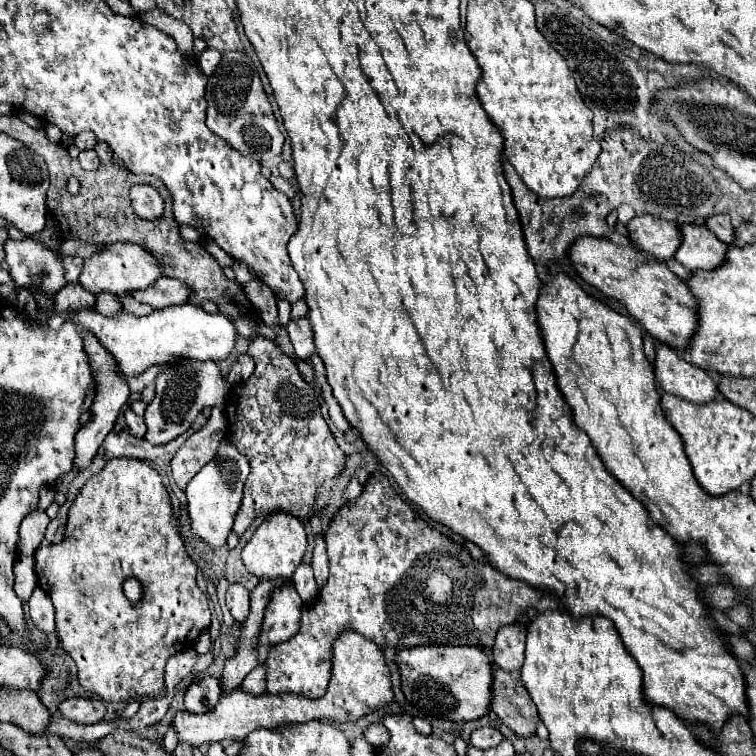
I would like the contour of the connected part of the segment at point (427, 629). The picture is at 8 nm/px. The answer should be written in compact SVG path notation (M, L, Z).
M377 471L369 477L369 483L365 485L361 497L353 503L347 503L343 505L335 517L331 519L331 525L329 529L325 531L325 543L327 543L327 557L329 557L329 581L327 585L319 591L317 595L317 601L315 605L309 609L305 607L303 609L303 617L301 617L301 629L299 633L285 641L285 643L279 643L271 649L267 661L265 661L265 667L267 667L267 693L295 693L295 695L303 695L303 697L309 697L309 699L317 699L317 697L323 697L325 695L325 689L327 689L327 683L331 679L331 647L333 647L333 641L337 639L337 635L343 631L343 629L355 629L357 633L361 633L363 637L375 641L379 647L383 645L391 645L393 649L403 649L403 647L411 647L411 645L475 645L475 647L487 647L491 649L493 647L493 641L495 641L495 635L499 631L499 627L503 625L509 625L509 623L515 623L519 613L525 609L525 607L559 607L559 599L553 597L553 593L549 591L541 591L537 593L535 587L527 585L525 581L515 581L503 573L499 573L495 567L491 567L489 563L481 563L481 561L475 561L469 551L461 545L461 543L455 543L451 537L439 533L437 529L429 527L397 493L395 489L391 487L389 479Z

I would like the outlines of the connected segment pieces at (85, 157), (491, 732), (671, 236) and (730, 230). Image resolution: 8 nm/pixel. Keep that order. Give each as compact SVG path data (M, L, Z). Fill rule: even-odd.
M91 149L91 151L81 151L81 153L79 153L79 161L81 161L81 167L87 169L87 171L93 171L93 169L99 167L99 157L97 157L95 149Z
M479 727L471 733L471 743L479 749L489 749L489 747L497 747L503 741L503 735L493 729L493 727Z
M635 215L627 223L629 237L637 249L655 257L655 259L671 259L681 245L681 229L679 223L655 217L655 215Z
M713 215L707 219L707 227L725 243L733 243L735 239L735 227L731 223L729 215Z

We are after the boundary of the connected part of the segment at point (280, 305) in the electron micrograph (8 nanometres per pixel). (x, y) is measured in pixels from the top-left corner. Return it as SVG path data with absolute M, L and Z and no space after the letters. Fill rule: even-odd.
M277 298L277 323L281 325L281 327L287 327L287 323L289 323L289 313L291 313L291 305L289 303L285 303L285 299Z

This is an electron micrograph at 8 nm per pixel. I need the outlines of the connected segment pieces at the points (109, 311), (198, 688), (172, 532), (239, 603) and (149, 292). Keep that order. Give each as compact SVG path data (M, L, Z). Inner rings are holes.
M101 291L97 293L97 303L95 309L103 315L113 315L121 309L121 295L111 295L111 291Z
M203 677L189 685L185 693L185 711L189 713L211 711L217 705L217 699L221 699L221 695L223 695L221 681L217 677Z
M113 457L101 473L93 475L77 493L67 519L65 539L35 551L39 587L55 605L57 639L79 667L79 683L85 691L111 701L157 697L165 687L163 671L171 655L193 649L201 631L211 623L209 601L195 583L197 563L187 555L179 537L171 497L161 475L135 457ZM135 577L143 585L143 599L131 603L123 593L125 579Z
M235 583L227 589L227 607L231 611L231 615L235 617L235 621L245 621L249 615L249 591Z
M161 277L157 283L153 283L153 287L145 289L145 291L135 291L131 297L139 303L149 303L155 309L163 309L169 305L187 303L189 293L191 291L189 291L189 287L185 287L185 283L181 283L177 279Z

